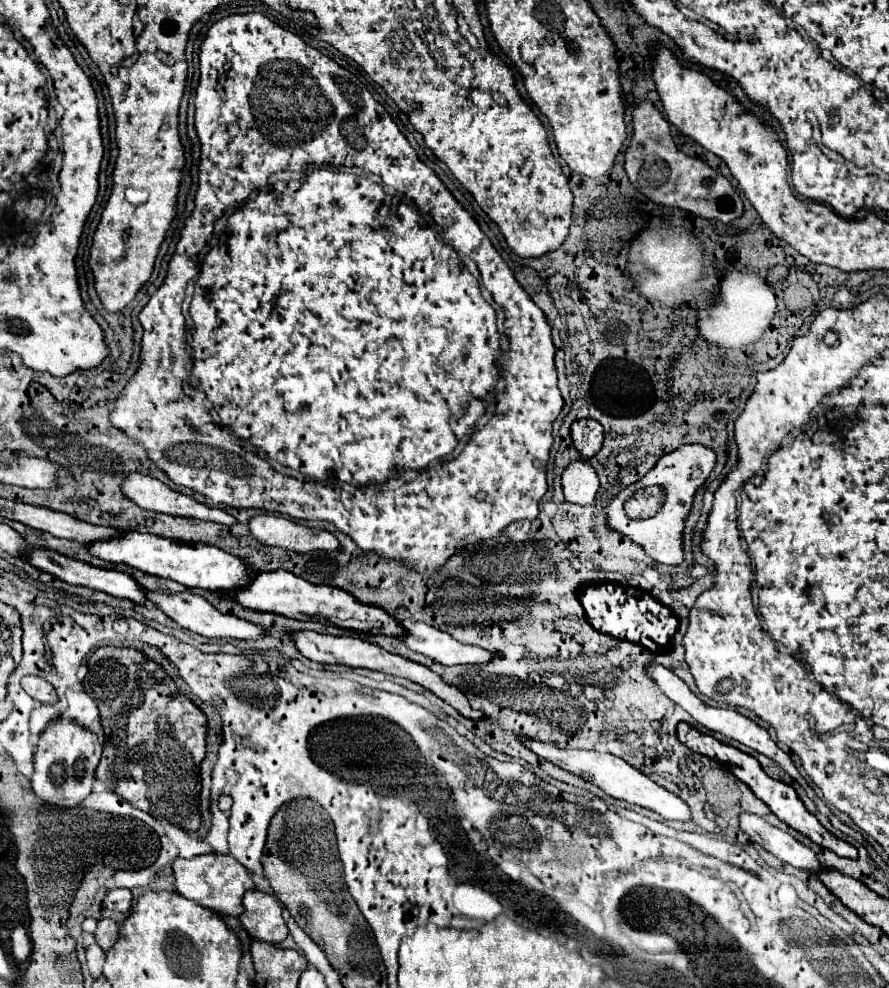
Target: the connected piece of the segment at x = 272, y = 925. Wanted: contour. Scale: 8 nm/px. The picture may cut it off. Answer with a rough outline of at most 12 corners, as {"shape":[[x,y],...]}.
{"shape":[[248,890],[242,928],[254,940],[278,944],[288,936],[272,894]]}

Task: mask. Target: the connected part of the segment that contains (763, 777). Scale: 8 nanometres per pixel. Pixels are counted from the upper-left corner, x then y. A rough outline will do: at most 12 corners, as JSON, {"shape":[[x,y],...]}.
{"shape":[[678,724],[690,750],[726,764],[782,822],[838,856],[856,858],[754,756]]}

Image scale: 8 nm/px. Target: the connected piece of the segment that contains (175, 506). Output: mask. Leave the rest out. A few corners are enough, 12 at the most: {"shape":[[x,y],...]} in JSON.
{"shape":[[130,474],[122,492],[144,510],[236,524],[164,482]]}

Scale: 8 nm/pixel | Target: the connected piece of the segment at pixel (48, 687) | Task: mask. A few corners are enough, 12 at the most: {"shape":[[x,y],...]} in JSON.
{"shape":[[24,676],[20,684],[38,702],[58,700],[54,686],[40,676]]}

